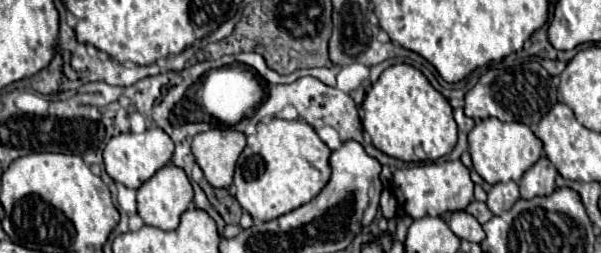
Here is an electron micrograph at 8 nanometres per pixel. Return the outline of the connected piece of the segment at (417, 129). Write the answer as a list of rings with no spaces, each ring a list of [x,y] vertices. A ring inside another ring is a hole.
[[[392,65],[368,91],[362,103],[362,125],[372,145],[405,162],[429,162],[448,155],[456,145],[452,107],[412,65]]]

